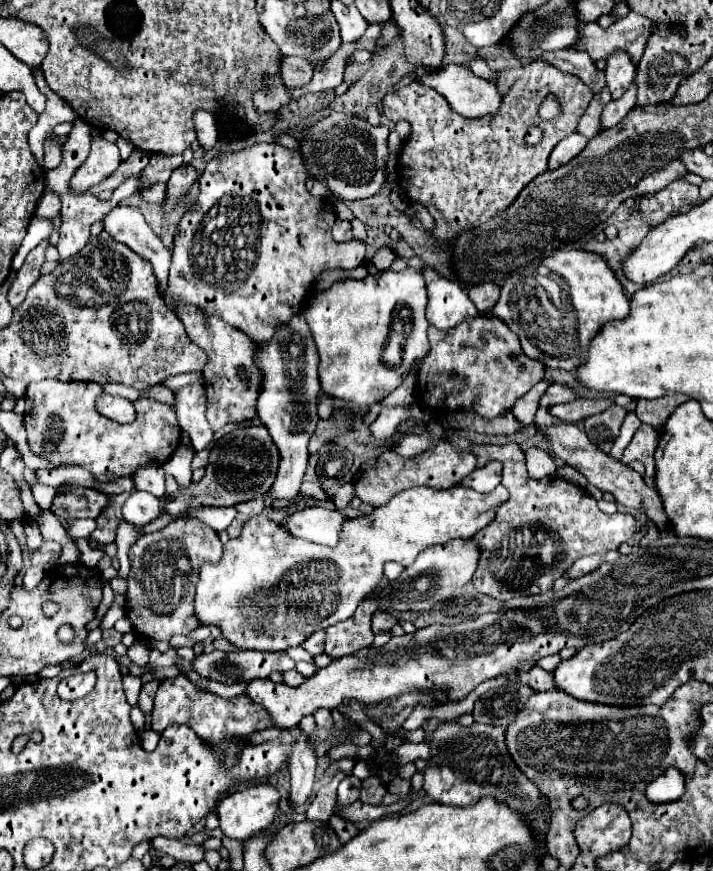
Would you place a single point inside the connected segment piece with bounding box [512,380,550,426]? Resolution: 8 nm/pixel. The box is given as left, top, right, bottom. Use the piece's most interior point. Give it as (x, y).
(524, 410)

